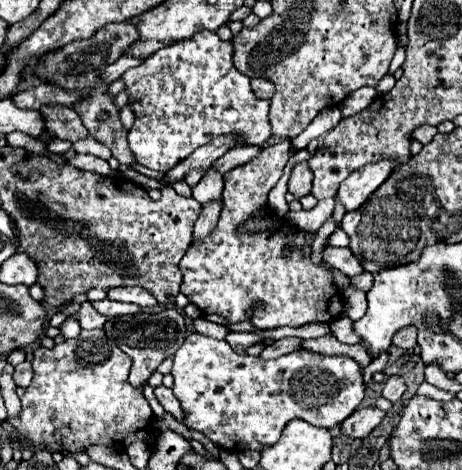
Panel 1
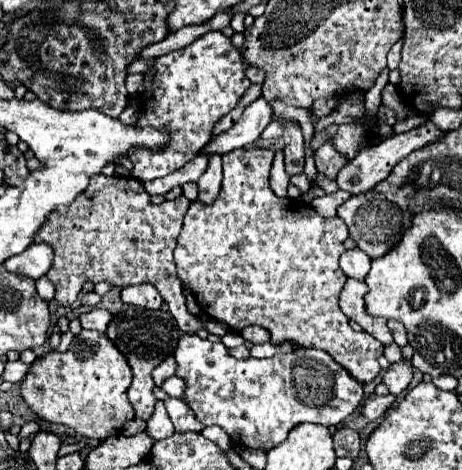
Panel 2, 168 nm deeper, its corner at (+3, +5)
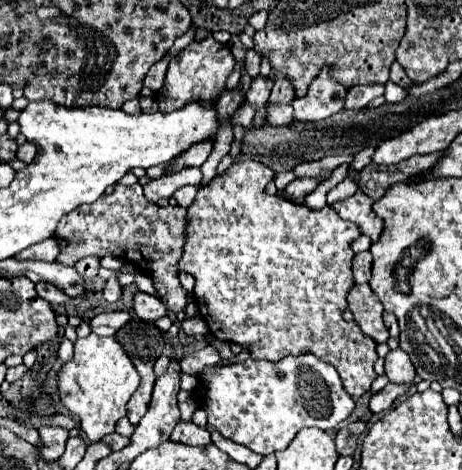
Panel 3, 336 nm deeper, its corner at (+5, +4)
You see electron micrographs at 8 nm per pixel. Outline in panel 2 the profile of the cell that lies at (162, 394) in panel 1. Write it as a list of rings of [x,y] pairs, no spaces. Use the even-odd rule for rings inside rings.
[[[169,397],[165,401],[165,407],[167,407],[167,413],[169,413],[169,419],[171,423],[175,425],[175,431],[177,433],[189,433],[189,431],[195,431],[195,433],[201,433],[203,431],[203,423],[199,423],[193,415],[193,411],[187,407],[187,403],[183,403],[181,399],[175,399],[175,397]]]

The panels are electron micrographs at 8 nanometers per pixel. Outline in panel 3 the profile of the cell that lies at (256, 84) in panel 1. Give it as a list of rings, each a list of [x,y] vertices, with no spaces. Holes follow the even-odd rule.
[[[247,50],[245,66],[247,66],[247,72],[249,72],[251,78],[257,78],[259,76],[259,62],[261,62],[261,58],[253,50]]]

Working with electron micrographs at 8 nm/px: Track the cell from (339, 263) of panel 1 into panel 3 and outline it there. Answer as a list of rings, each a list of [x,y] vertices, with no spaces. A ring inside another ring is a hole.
[[[359,252],[353,258],[353,278],[355,284],[365,284],[371,278],[371,252]]]

